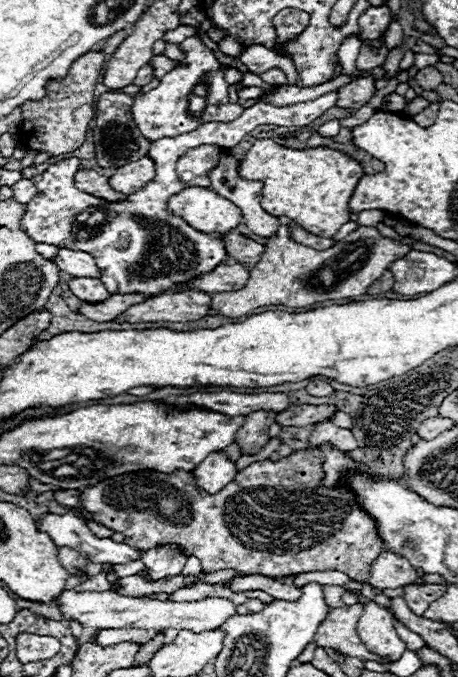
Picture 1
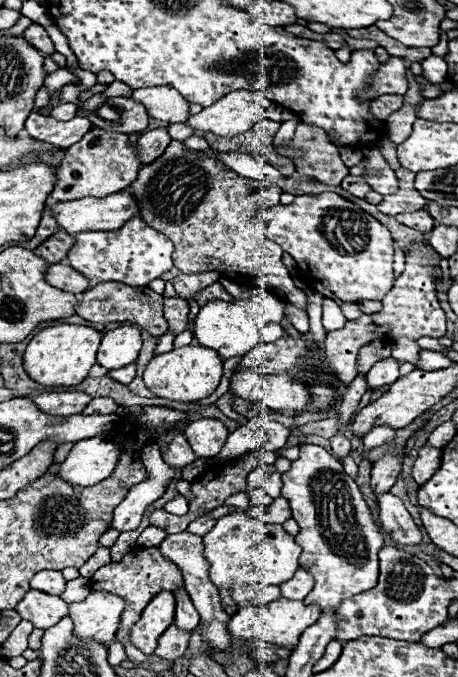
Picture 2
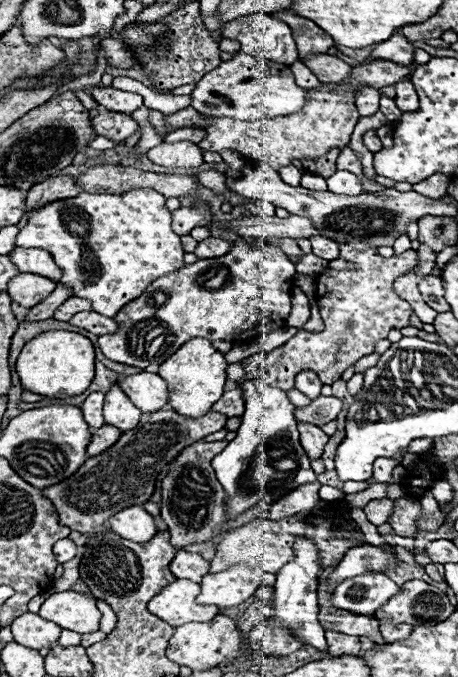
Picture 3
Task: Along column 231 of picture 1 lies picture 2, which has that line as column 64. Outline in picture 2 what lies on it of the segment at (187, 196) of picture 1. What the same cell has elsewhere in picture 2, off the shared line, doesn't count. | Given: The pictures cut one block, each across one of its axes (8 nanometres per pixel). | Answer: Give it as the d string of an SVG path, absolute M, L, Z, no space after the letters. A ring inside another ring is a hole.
M114 192L106 198L86 196L52 206L52 218L68 234L82 230L116 230L132 216L138 216L138 206L128 192Z

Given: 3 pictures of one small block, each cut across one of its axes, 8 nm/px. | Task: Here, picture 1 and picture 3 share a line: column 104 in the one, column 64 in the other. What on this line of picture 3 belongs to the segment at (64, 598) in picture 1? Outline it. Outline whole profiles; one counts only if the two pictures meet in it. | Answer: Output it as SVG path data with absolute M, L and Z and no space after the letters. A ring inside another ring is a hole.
M66 590L66 592L56 592L52 594L42 606L40 606L40 612L38 612L42 618L46 620L52 620L56 622L60 628L64 630L74 630L78 634L88 634L88 632L96 632L100 630L100 610L96 608L96 600L90 598L90 596L84 596L84 594L78 594L78 592L72 592L72 590Z

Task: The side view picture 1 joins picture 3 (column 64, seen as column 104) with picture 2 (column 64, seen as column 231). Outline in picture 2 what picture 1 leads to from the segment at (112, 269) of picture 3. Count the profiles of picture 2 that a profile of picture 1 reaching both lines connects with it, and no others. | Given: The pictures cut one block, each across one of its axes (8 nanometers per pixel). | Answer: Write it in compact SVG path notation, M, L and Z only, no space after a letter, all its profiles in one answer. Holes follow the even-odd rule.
M30 114L24 128L36 140L56 144L58 148L68 148L76 144L90 130L90 126L90 120L84 116L74 116L72 120L62 122L44 114Z

